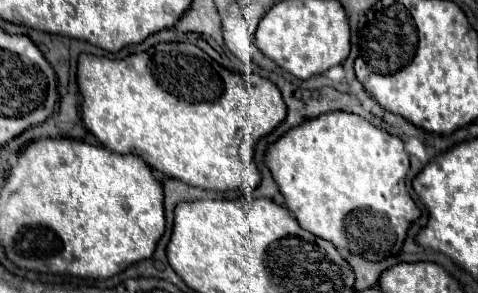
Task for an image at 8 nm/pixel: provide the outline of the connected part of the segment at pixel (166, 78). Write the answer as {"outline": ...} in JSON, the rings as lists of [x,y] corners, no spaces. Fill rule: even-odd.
{"outline":[[[156,44],[154,48],[150,48],[148,52],[144,54],[134,54],[130,56],[130,64],[126,60],[110,60],[110,58],[104,58],[100,56],[100,70],[98,70],[98,58],[96,56],[90,56],[90,54],[82,54],[80,60],[78,60],[78,86],[80,86],[80,94],[82,94],[82,104],[80,104],[80,112],[82,112],[82,120],[86,124],[86,128],[110,150],[114,152],[120,152],[120,154],[136,154],[140,156],[144,162],[148,162],[154,170],[170,176],[170,178],[176,178],[176,180],[182,180],[182,182],[188,182],[192,186],[200,186],[200,188],[206,188],[206,190],[234,190],[234,188],[240,188],[244,184],[250,184],[252,190],[260,184],[260,172],[258,168],[254,166],[252,168],[252,174],[244,168],[244,164],[240,162],[240,156],[238,156],[238,150],[240,150],[240,144],[244,138],[252,136],[252,142],[258,142],[262,136],[270,134],[284,118],[286,118],[286,104],[282,100],[282,94],[280,90],[266,78],[260,77],[258,74],[242,74],[242,72],[232,72],[224,66],[220,66],[218,62],[210,60],[200,48],[192,46],[192,44]]]}

